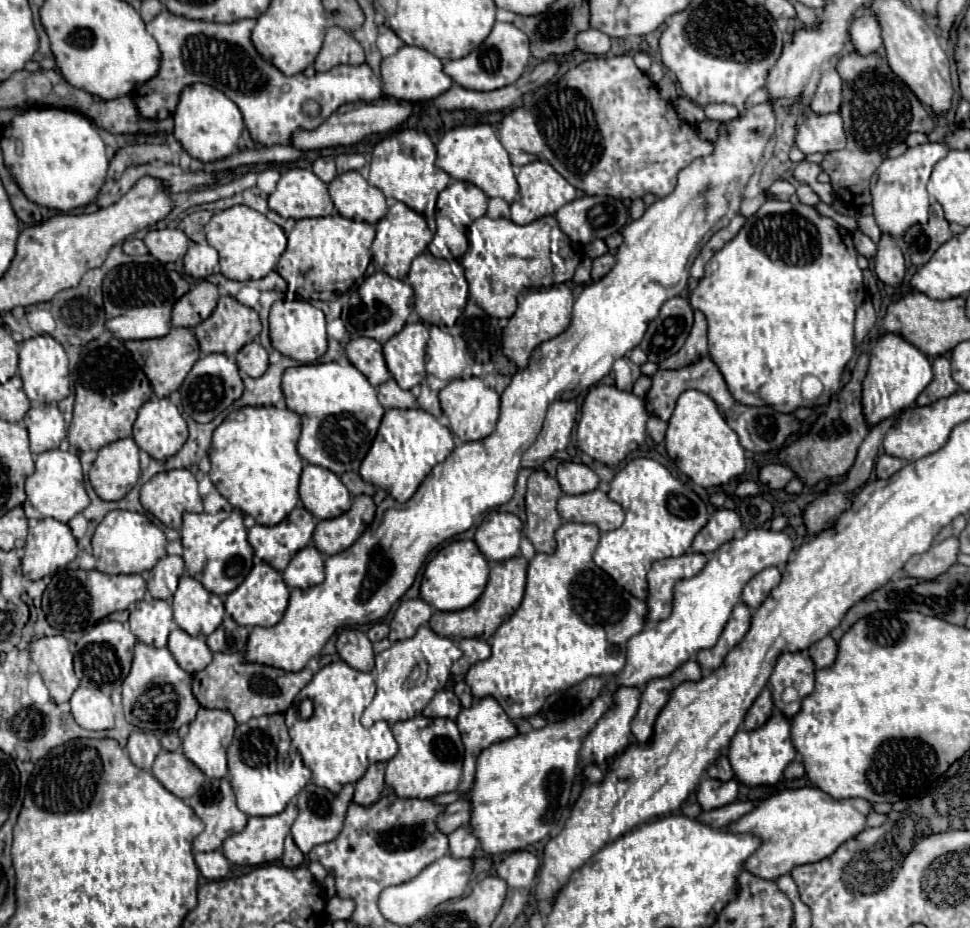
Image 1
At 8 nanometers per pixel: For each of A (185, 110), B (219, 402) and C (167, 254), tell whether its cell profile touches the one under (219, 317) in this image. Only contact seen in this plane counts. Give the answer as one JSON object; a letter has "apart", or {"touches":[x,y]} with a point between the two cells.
{"A":"apart","B":{"touches":[220,353]},"C":"apart"}

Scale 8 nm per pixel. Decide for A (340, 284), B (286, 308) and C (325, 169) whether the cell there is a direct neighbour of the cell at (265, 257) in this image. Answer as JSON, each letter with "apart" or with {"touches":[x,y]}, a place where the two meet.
{"A":{"touches":[279,258]},"B":"apart","C":"apart"}

